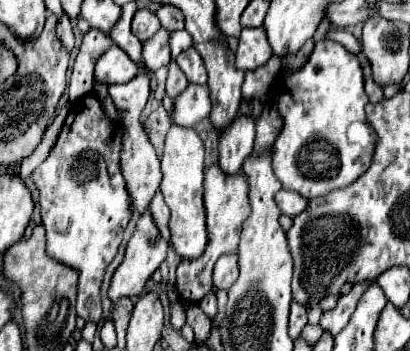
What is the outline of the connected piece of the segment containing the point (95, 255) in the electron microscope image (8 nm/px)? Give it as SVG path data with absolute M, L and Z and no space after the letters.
M87 94L73 104L49 158L31 174L35 186L39 188L39 208L41 208L41 222L47 238L47 256L79 272L77 316L95 324L99 324L101 320L99 288L101 288L103 272L115 258L119 242L123 240L123 230L131 218L131 196L119 168L121 136L123 136L123 128L107 120L97 96Z

